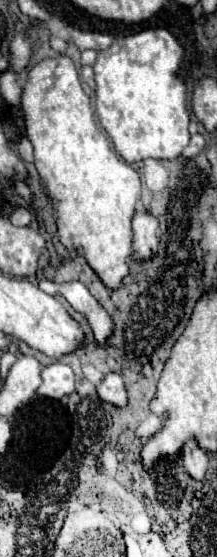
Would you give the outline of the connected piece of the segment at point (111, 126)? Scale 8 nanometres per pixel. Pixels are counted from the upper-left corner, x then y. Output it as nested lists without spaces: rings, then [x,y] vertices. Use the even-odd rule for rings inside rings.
[[[148,28],[136,34],[118,36],[110,48],[98,52],[96,74],[96,112],[102,128],[114,142],[116,152],[126,162],[140,162],[146,158],[174,160],[190,140],[188,132],[188,90],[176,76],[182,62],[182,46],[166,28]]]

